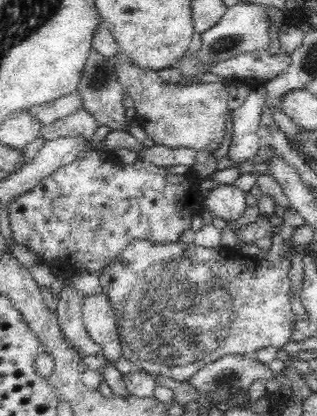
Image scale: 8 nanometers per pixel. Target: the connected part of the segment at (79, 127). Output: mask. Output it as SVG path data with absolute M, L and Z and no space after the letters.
M81 108L73 115L55 121L49 126L41 127L38 137L43 137L46 141L61 137L86 137L91 140L99 127L95 117L91 116L89 111Z

